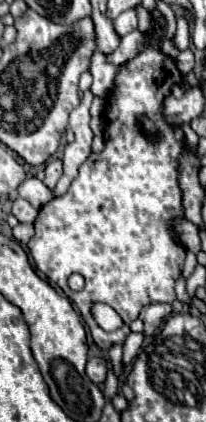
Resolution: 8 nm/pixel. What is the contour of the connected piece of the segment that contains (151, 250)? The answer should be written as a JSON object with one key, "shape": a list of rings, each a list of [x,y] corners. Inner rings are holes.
{"shape":[[[143,49],[135,59],[119,67],[115,87],[111,91],[109,107],[105,117],[105,149],[103,153],[91,157],[79,169],[77,179],[71,183],[67,195],[51,199],[41,207],[35,219],[35,235],[27,243],[31,257],[41,273],[45,273],[53,283],[57,283],[65,295],[77,305],[85,323],[89,325],[93,341],[107,351],[113,343],[123,343],[129,335],[129,323],[139,317],[141,307],[149,303],[171,303],[175,299],[175,279],[181,273],[185,247],[179,243],[171,223],[175,217],[183,215],[181,189],[177,183],[177,159],[183,153],[185,133],[179,127],[169,127],[161,117],[163,99],[171,93],[171,87],[181,83],[181,73],[171,59],[167,59],[159,49]],[[141,117],[151,117],[157,123],[157,133],[147,135],[139,127]],[[81,273],[85,277],[85,287],[81,291],[71,291],[67,285],[69,275]],[[101,301],[111,305],[123,319],[123,327],[117,331],[103,331],[91,317],[91,303]]]}

